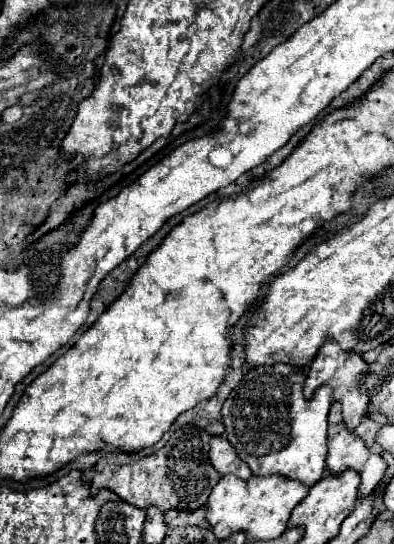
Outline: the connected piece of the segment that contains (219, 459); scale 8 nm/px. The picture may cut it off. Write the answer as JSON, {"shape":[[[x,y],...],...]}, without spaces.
{"shape":[[[214,436],[210,440],[210,464],[218,470],[220,476],[234,474],[242,480],[248,480],[252,476],[250,468],[236,456],[236,452],[230,448],[228,440],[224,436]]]}

